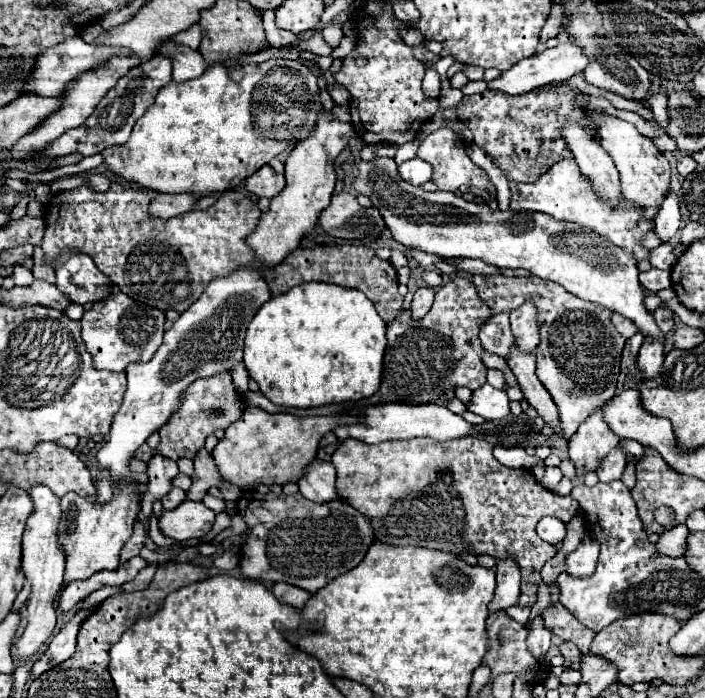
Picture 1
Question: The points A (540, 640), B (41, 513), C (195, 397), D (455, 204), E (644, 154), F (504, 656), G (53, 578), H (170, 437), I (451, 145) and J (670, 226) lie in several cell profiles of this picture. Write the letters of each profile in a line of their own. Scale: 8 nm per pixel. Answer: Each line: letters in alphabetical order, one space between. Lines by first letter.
A
B G
C H
D
E
F
I
J

